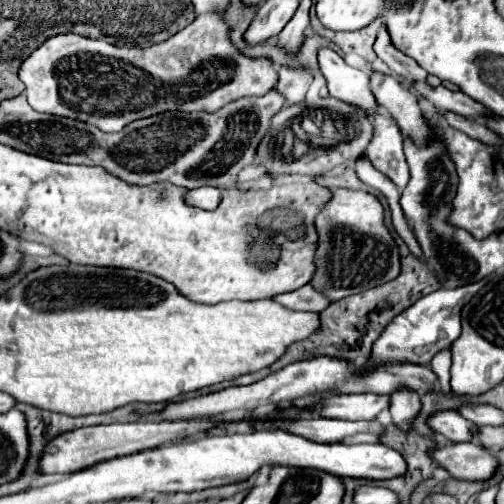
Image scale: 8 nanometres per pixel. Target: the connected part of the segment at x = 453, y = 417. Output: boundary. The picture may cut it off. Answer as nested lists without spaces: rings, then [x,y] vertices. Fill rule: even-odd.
[[[442,411],[430,417],[430,427],[454,443],[470,443],[476,439],[476,425],[456,411]]]

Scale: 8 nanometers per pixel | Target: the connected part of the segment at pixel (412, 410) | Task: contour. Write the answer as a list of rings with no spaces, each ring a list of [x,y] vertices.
[[[396,391],[390,395],[390,413],[392,413],[392,423],[400,427],[400,431],[410,431],[414,419],[420,413],[420,397],[414,391]]]

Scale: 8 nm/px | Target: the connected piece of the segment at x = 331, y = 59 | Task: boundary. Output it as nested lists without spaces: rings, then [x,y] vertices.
[[[322,47],[318,51],[320,71],[328,81],[328,91],[332,97],[346,103],[362,107],[366,113],[374,113],[376,99],[370,91],[370,75],[350,67],[336,51]]]

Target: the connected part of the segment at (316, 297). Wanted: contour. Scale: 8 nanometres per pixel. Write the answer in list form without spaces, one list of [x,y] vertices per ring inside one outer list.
[[[304,285],[302,289],[296,289],[292,293],[284,293],[280,297],[274,297],[274,301],[282,303],[284,307],[294,309],[294,311],[314,311],[314,313],[324,311],[332,303],[326,295],[312,289],[312,285]]]

